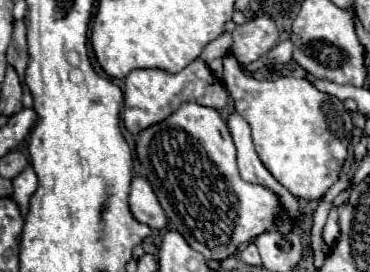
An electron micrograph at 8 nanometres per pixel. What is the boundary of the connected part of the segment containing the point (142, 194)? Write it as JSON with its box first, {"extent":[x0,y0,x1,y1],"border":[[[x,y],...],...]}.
{"extent":[129,177,167,229],"border":[[[133,177],[131,181],[131,193],[129,193],[129,207],[133,217],[149,225],[151,229],[165,229],[167,217],[159,205],[159,199],[155,197],[149,181],[145,177]]]}

